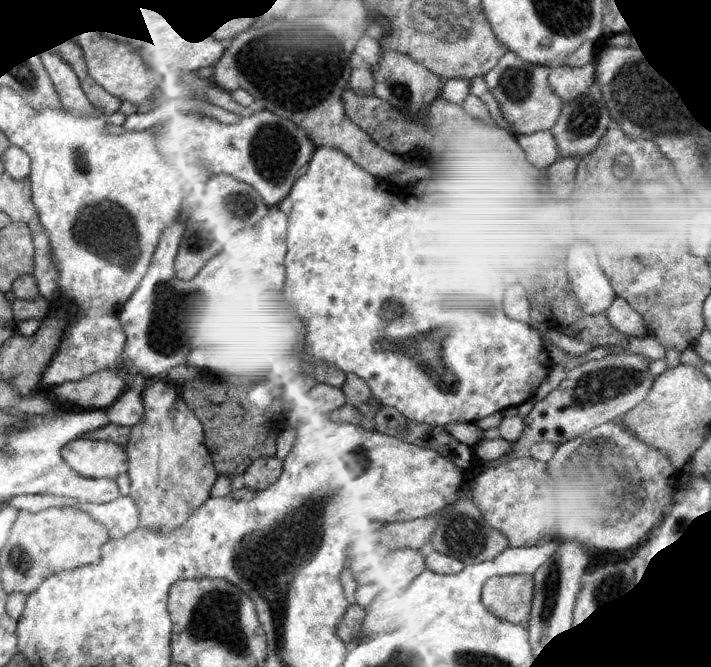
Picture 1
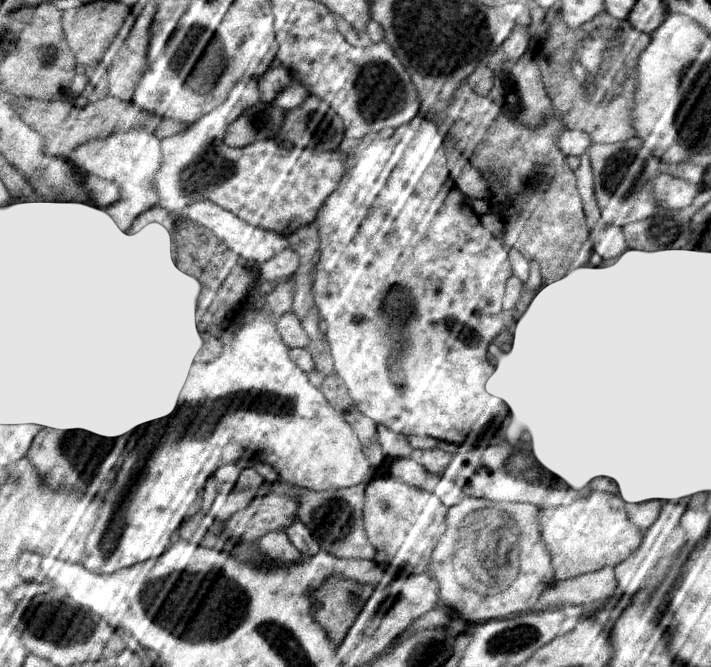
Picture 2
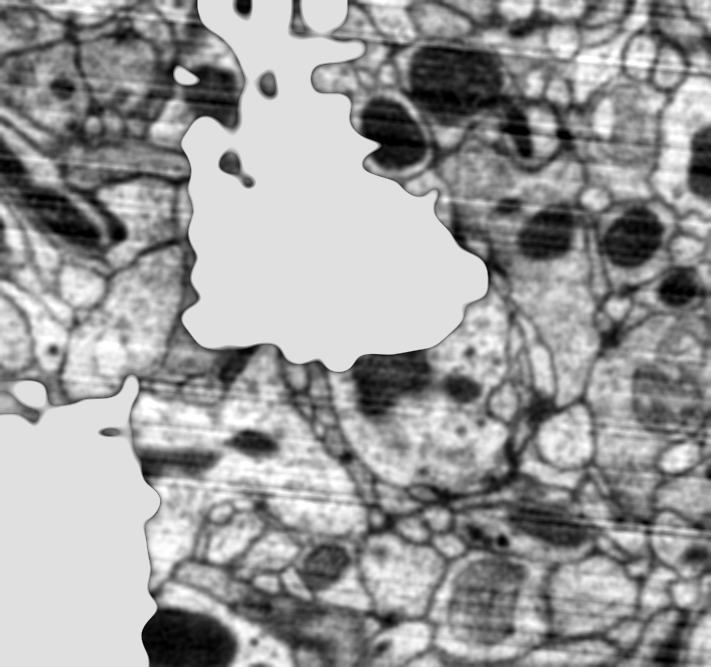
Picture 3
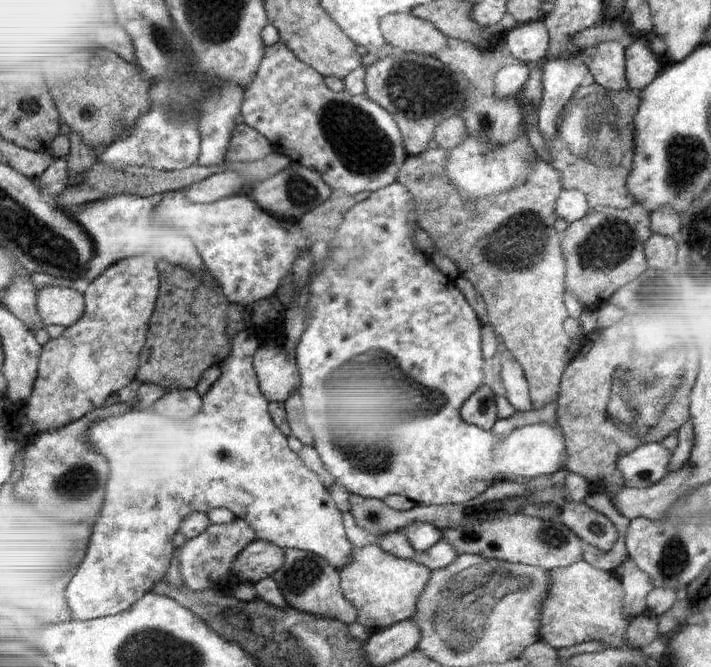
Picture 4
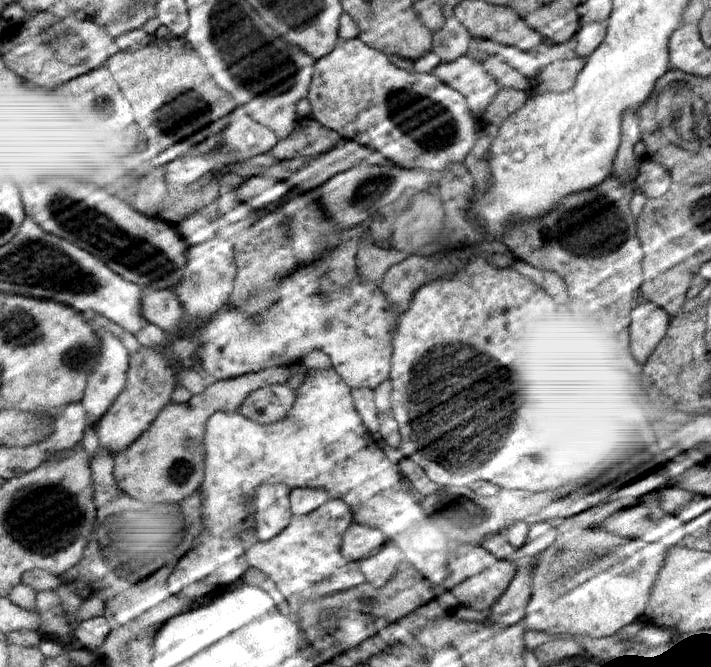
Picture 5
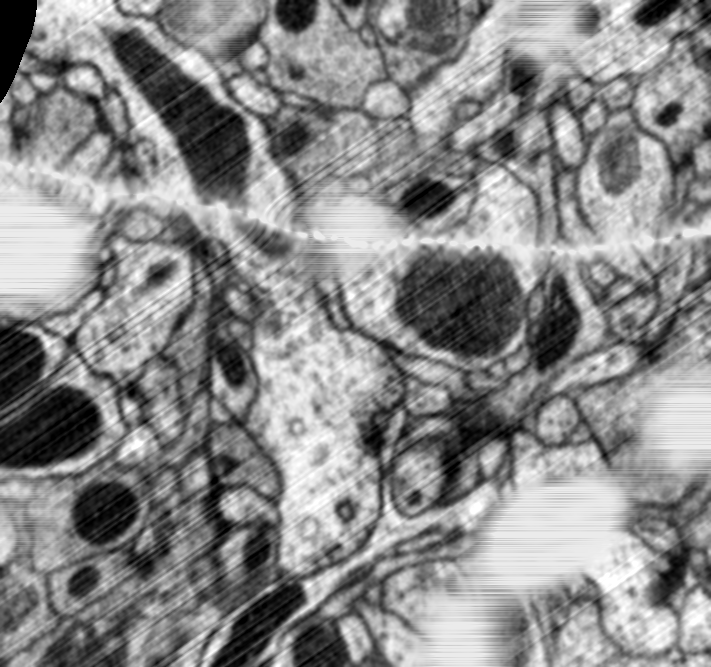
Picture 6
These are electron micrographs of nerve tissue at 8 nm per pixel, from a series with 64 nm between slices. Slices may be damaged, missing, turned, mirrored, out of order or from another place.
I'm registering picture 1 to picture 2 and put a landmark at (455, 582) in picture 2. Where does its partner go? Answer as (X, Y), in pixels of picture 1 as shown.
(598, 521)

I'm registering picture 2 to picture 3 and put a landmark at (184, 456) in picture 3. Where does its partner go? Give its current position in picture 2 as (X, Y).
(185, 417)

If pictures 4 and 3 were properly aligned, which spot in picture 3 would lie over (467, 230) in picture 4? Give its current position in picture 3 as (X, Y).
(496, 222)

